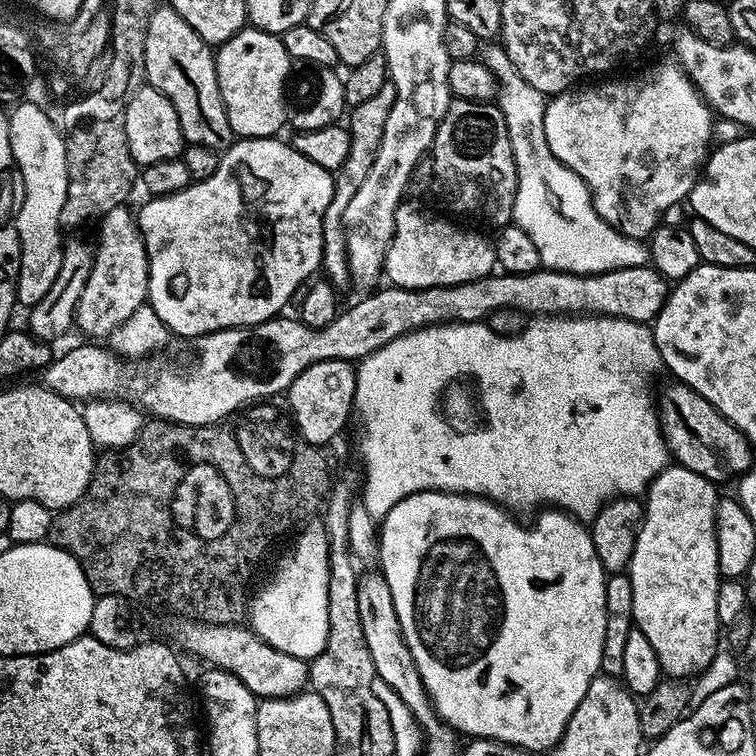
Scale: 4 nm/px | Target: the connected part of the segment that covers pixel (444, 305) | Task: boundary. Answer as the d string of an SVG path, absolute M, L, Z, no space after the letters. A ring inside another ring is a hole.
M639 264L638 266L626 266L625 268L619 268L618 270L610 270L609 272L597 272L595 276L580 276L576 272L554 272L551 270L537 270L530 274L518 274L517 276L509 276L507 274L493 274L491 276L483 276L481 280L475 280L469 284L455 284L454 286L446 286L445 288L397 288L395 286L384 286L379 290L369 291L361 298L357 304L352 304L348 309L337 311L334 322L330 322L330 326L322 326L321 328L311 328L306 326L300 321L299 318L288 317L288 314L281 314L271 320L262 322L261 324L253 324L250 328L223 328L217 332L212 332L208 336L199 337L195 341L196 344L196 361L189 366L188 369L179 368L176 364L171 364L168 360L156 360L160 358L144 358L139 362L126 362L125 357L116 355L112 351L111 347L104 346L99 348L99 343L96 342L84 342L88 344L80 344L77 348L72 348L69 352L64 352L57 355L50 361L46 367L42 370L43 387L48 388L51 392L56 392L59 396L65 396L68 400L73 402L87 402L89 400L122 400L141 410L145 413L151 414L153 417L161 420L166 420L170 424L189 424L190 426L202 426L203 424L216 424L219 420L226 420L229 416L241 411L245 406L251 405L253 402L264 402L269 398L276 398L279 394L287 393L291 384L304 370L310 366L314 366L318 362L326 362L328 359L347 360L351 362L359 362L364 357L374 354L374 350L378 350L382 346L386 346L386 342L394 342L394 338L398 338L402 334L407 332L413 332L415 328L425 328L431 324L474 324L483 321L494 310L502 310L503 308L513 308L519 312L525 314L531 314L533 317L539 318L542 316L563 316L565 314L570 316L578 316L581 318L587 318L597 312L600 316L621 316L621 321L631 322L636 326L644 326L649 322L655 321L657 314L662 310L662 306L666 302L668 293L670 291L669 281L665 280L655 268L648 264Z

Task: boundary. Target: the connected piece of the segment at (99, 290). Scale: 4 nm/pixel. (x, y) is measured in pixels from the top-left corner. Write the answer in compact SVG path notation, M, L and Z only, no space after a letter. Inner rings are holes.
M121 206L110 210L102 217L99 224L100 241L95 241L94 244L90 278L82 286L82 298L76 304L75 327L81 328L88 335L85 337L88 338L111 337L115 328L122 326L122 322L126 322L126 318L130 318L130 314L134 314L134 310L145 307L148 299L148 255L140 227L136 225L133 209Z

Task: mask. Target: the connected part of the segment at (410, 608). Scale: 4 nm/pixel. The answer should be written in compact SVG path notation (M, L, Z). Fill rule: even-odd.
M419 492L402 498L382 517L379 525L379 571L384 573L394 598L394 610L398 610L398 622L402 622L402 634L406 634L406 646L414 654L414 666L422 674L422 682L430 694L438 715L458 734L482 740L497 740L524 748L529 754L547 753L562 738L578 702L586 695L590 682L601 675L602 642L606 642L606 573L598 554L594 554L592 533L575 516L559 510L544 510L527 528L515 520L509 509L483 497L463 492Z

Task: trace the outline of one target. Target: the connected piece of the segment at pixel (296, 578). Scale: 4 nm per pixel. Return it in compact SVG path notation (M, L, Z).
M323 527L308 528L280 560L272 581L250 602L250 627L274 650L311 662L326 646L330 626L328 590L330 558L328 534Z

